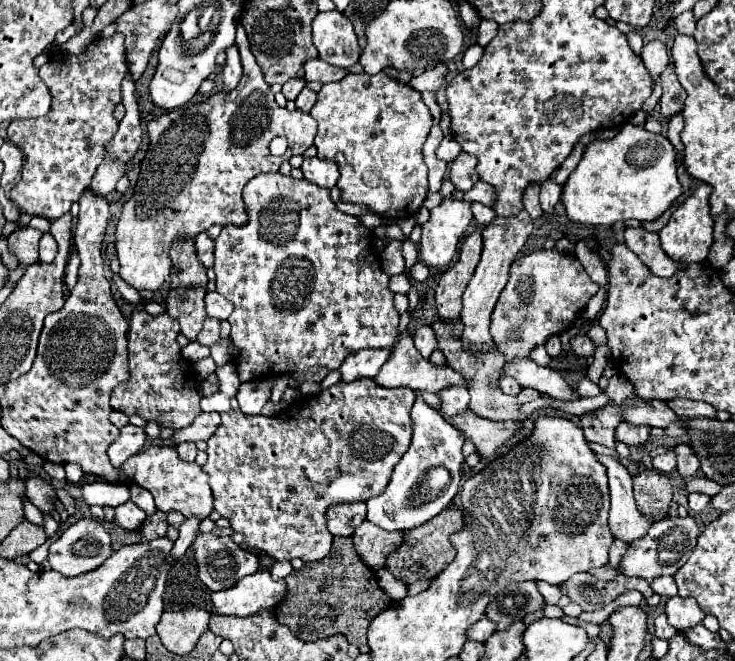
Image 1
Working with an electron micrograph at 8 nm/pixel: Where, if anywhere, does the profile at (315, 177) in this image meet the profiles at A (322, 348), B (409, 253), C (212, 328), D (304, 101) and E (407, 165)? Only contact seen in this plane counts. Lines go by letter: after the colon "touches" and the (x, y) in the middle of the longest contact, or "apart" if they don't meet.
A: touches (316, 183)
B: apart
C: apart
D: apart
E: touches (336, 166)

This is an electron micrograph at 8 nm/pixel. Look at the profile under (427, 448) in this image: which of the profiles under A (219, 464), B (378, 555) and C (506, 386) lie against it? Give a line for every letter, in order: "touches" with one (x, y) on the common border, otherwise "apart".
A: touches (403, 452)
B: touches (381, 527)
C: apart

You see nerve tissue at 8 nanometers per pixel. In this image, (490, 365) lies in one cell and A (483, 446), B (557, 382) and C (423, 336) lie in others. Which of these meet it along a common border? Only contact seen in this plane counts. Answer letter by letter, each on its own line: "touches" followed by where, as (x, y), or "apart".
A: touches (492, 419)
B: touches (500, 369)
C: touches (435, 335)

